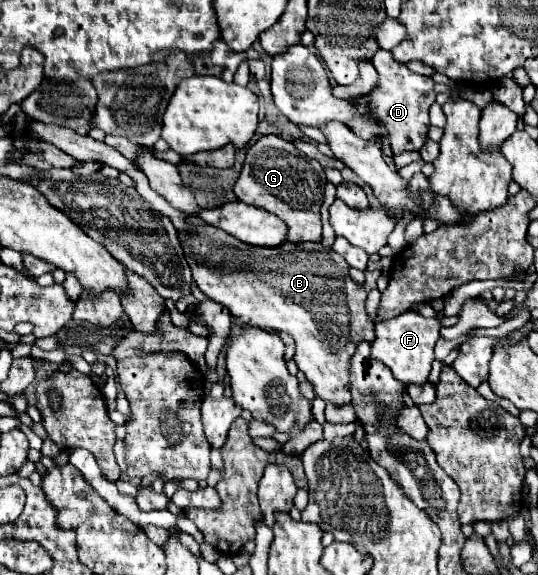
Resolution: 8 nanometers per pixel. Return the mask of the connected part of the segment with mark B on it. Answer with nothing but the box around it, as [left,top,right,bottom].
[178,224,374,406]

